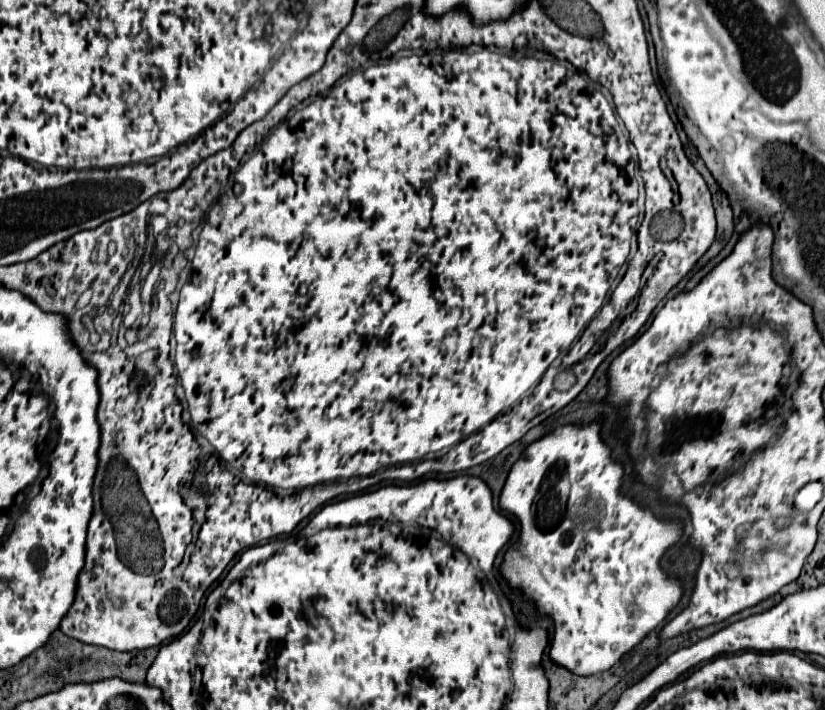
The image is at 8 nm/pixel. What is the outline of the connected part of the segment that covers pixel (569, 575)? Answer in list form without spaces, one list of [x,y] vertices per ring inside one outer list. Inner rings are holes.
[[[596,421],[584,427],[564,425],[534,441],[510,469],[500,495],[500,507],[514,513],[520,521],[520,539],[508,549],[500,571],[512,587],[520,587],[528,599],[554,619],[552,661],[580,675],[610,669],[624,653],[640,643],[682,597],[680,583],[668,579],[658,567],[662,553],[676,545],[682,535],[680,521],[656,519],[650,509],[638,507],[630,497],[620,493],[620,481],[622,465],[612,461],[610,449],[600,437],[600,423]],[[618,573],[626,573],[626,577],[618,581]]]

